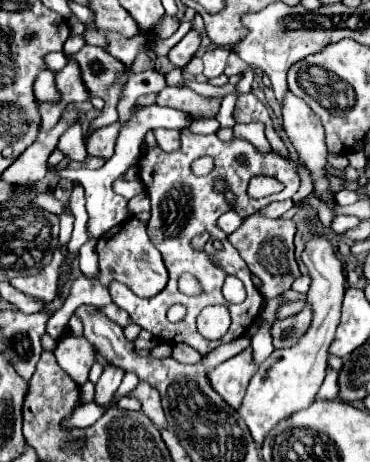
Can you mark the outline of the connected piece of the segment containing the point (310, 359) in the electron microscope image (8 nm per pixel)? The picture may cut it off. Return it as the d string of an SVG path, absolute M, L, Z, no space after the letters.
M314 235L302 253L302 261L312 277L310 289L306 293L306 303L312 307L312 323L300 341L288 349L274 349L274 353L258 367L248 383L246 397L238 409L240 417L246 421L254 441L262 445L266 433L276 427L278 421L290 417L294 411L308 407L316 399L316 393L326 377L328 367L328 347L334 339L334 331L340 321L342 297L346 291L346 277L338 253L324 235Z

